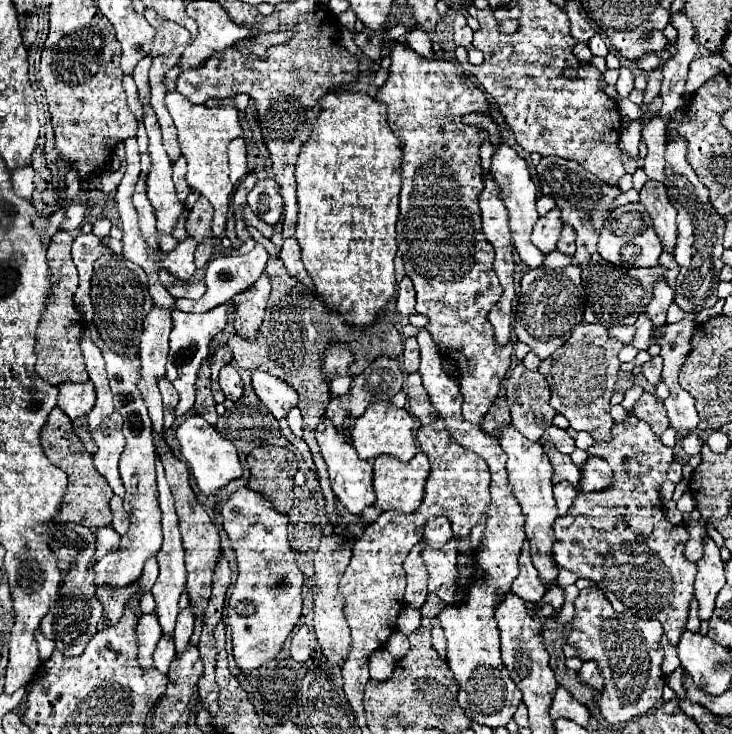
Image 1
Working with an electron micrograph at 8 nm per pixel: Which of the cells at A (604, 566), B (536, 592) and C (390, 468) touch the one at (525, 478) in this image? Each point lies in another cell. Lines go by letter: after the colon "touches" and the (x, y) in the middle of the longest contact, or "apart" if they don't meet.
A: touches (553, 543)
B: touches (535, 567)
C: apart

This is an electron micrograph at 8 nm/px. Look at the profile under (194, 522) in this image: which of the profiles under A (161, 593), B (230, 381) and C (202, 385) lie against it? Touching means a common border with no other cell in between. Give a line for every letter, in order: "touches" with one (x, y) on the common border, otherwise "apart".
A: touches (177, 517)
B: apart
C: apart

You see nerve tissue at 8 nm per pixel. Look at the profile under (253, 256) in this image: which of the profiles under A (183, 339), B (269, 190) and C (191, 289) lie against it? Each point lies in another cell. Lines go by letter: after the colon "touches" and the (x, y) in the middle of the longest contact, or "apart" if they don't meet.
A: touches (201, 312)
B: apart
C: touches (194, 299)

